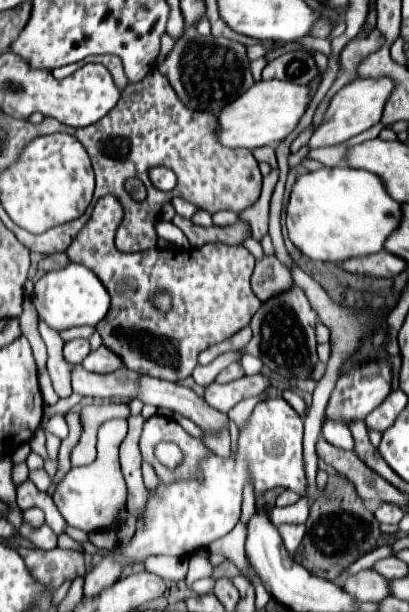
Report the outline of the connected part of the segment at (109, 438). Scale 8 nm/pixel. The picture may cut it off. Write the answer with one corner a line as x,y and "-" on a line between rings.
110,419
102,423
98,429
96,461
84,467
72,467
72,473
66,473
66,477
60,481
54,493
54,503
70,527
82,529
84,533
108,529
116,523
118,511
126,507
128,487
118,461
118,447
126,433
128,433
126,419

